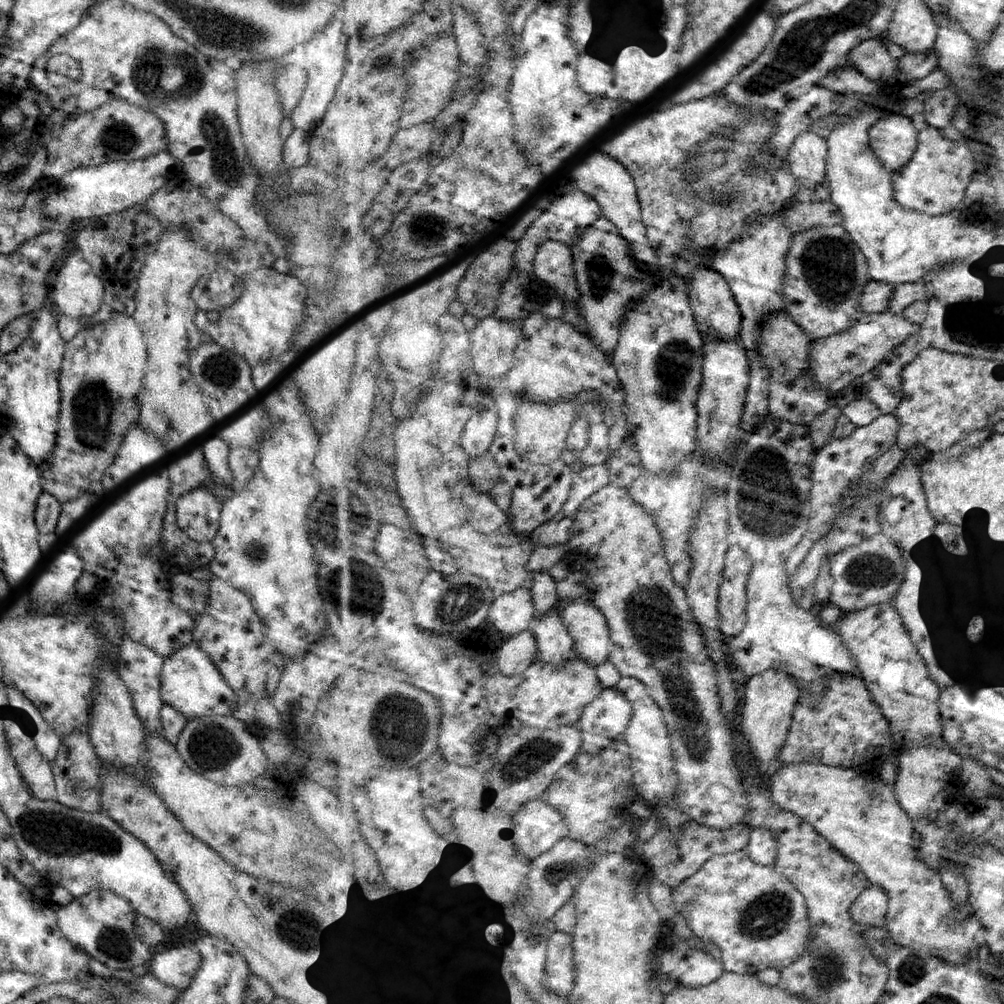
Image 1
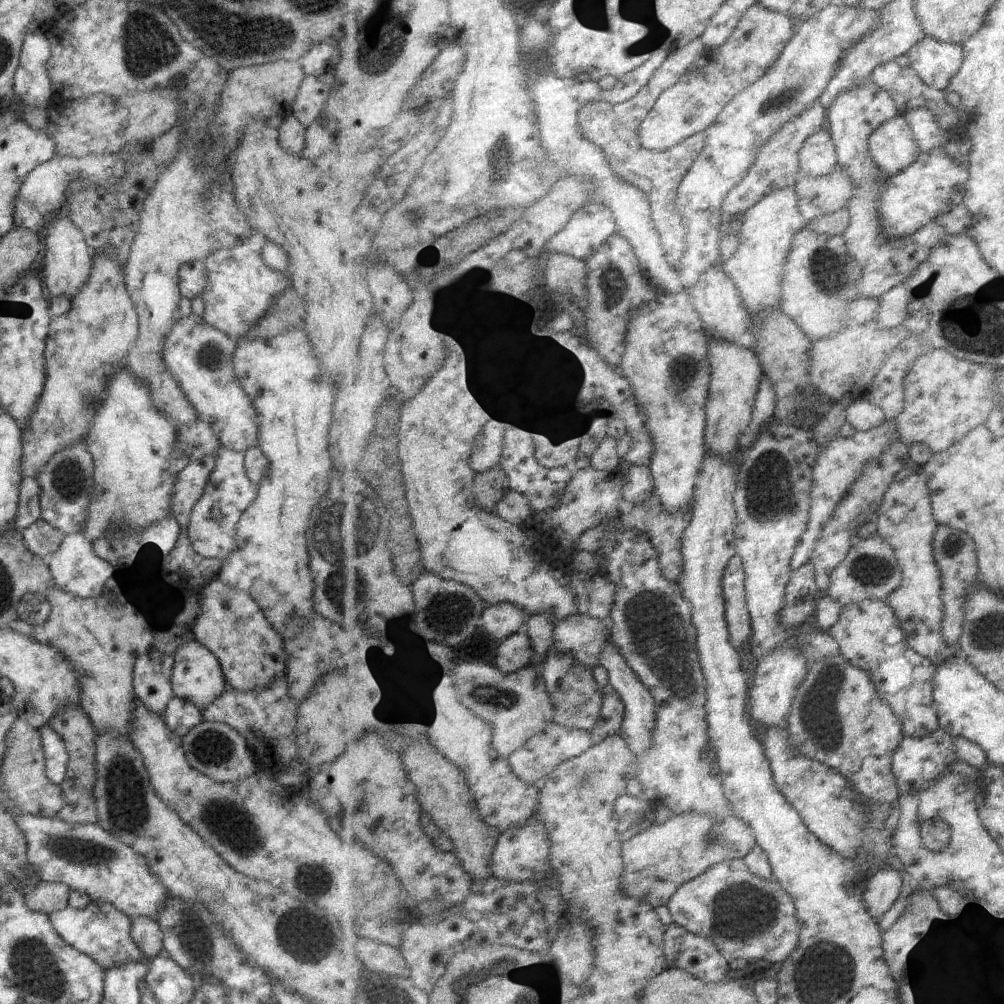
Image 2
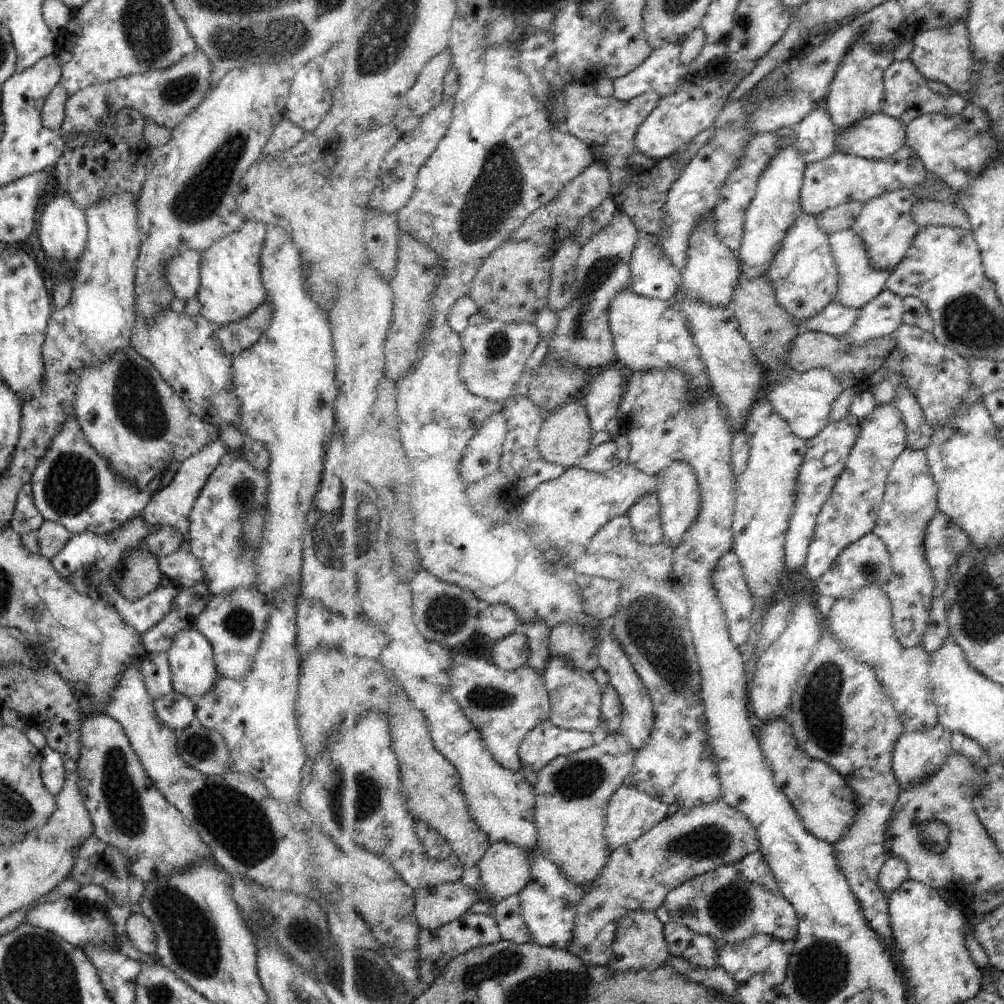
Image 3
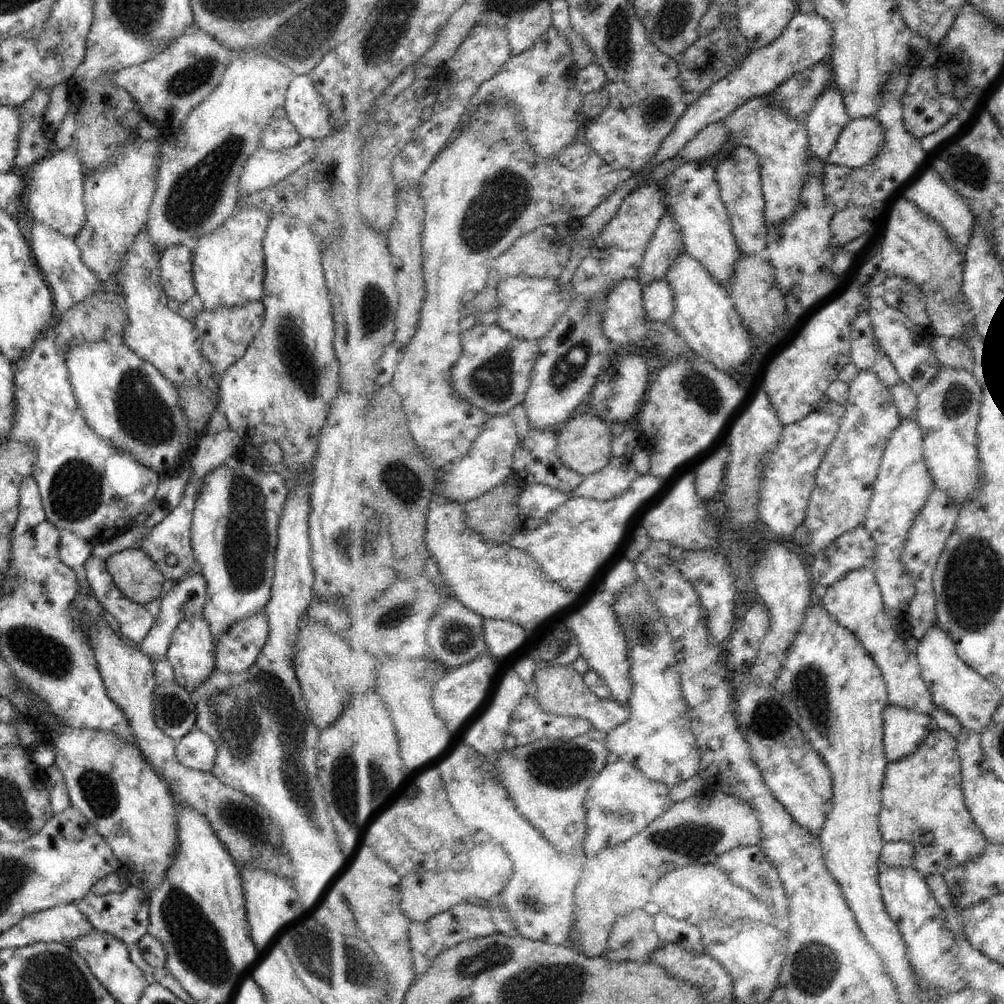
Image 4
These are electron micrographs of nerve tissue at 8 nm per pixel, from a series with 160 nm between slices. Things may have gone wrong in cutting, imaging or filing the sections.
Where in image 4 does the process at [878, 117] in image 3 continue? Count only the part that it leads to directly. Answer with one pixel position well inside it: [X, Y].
[864, 138]

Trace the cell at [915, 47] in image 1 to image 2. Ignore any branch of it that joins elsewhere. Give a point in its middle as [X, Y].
[900, 30]

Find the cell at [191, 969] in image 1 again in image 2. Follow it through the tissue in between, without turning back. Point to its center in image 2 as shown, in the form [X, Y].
[173, 987]

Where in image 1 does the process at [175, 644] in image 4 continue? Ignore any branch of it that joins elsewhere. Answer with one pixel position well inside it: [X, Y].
[190, 681]

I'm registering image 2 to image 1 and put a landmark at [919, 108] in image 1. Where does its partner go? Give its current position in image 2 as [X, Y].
[925, 115]

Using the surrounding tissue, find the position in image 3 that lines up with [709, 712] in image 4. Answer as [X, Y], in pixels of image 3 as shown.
[720, 721]

